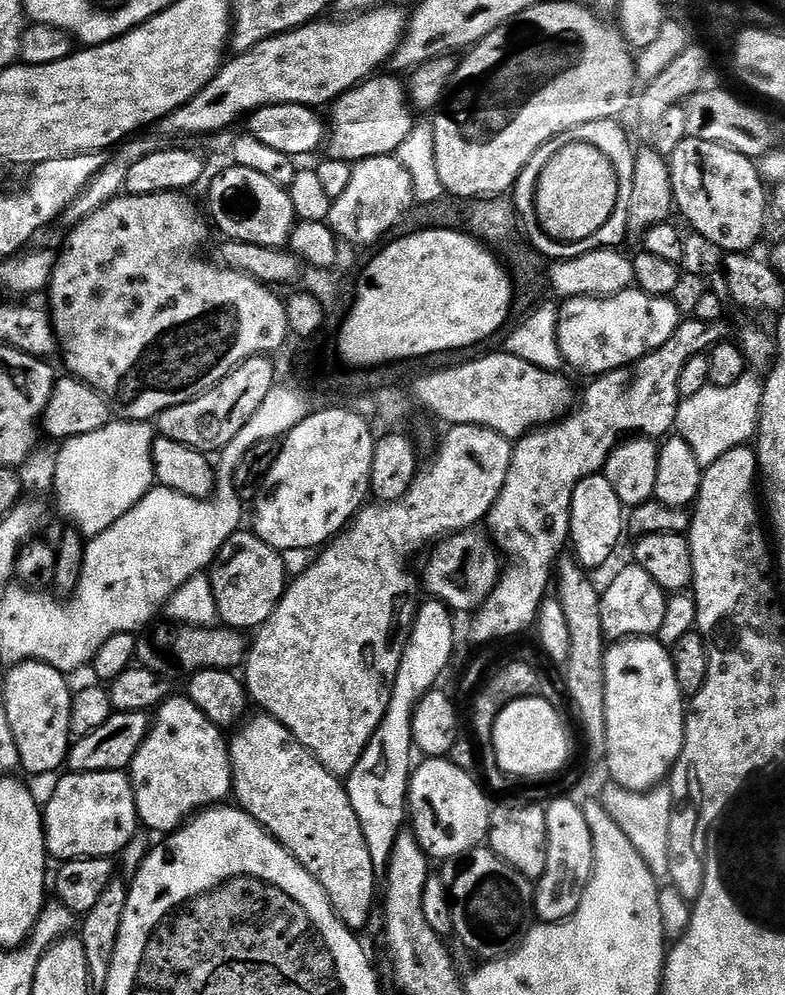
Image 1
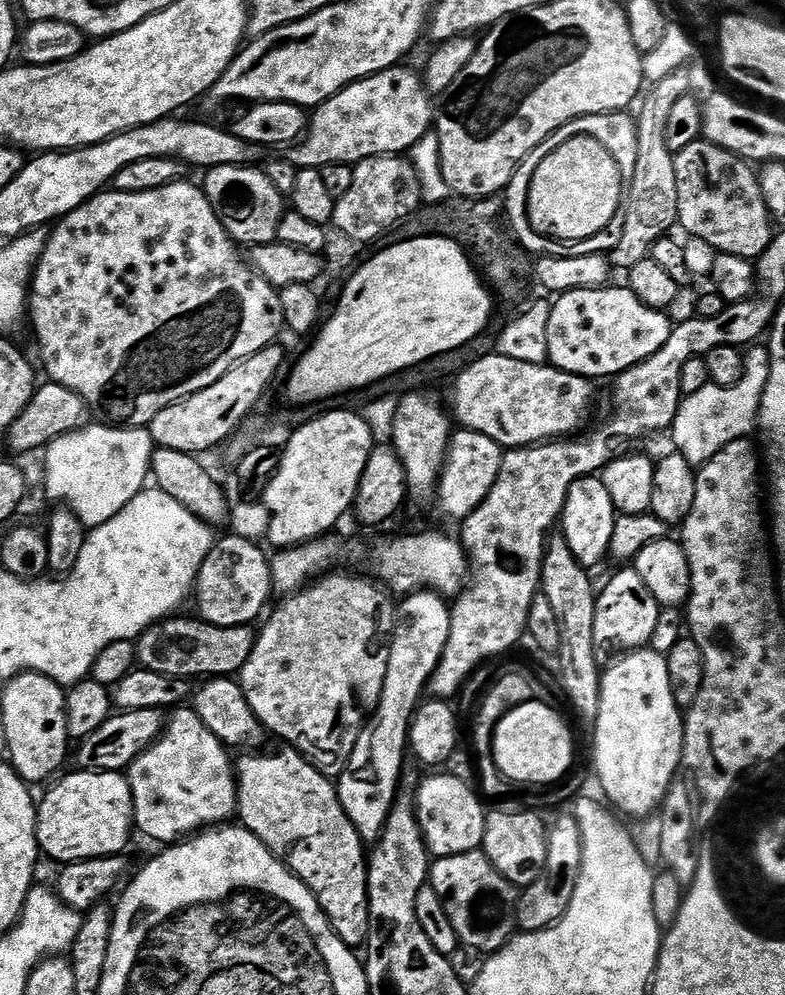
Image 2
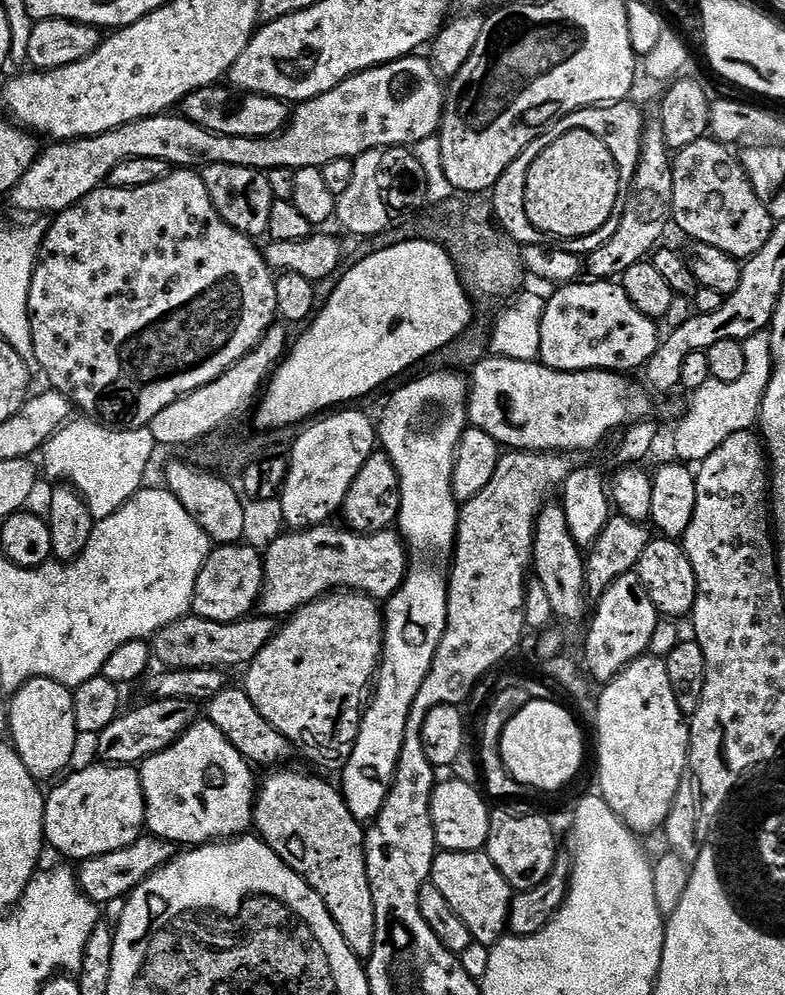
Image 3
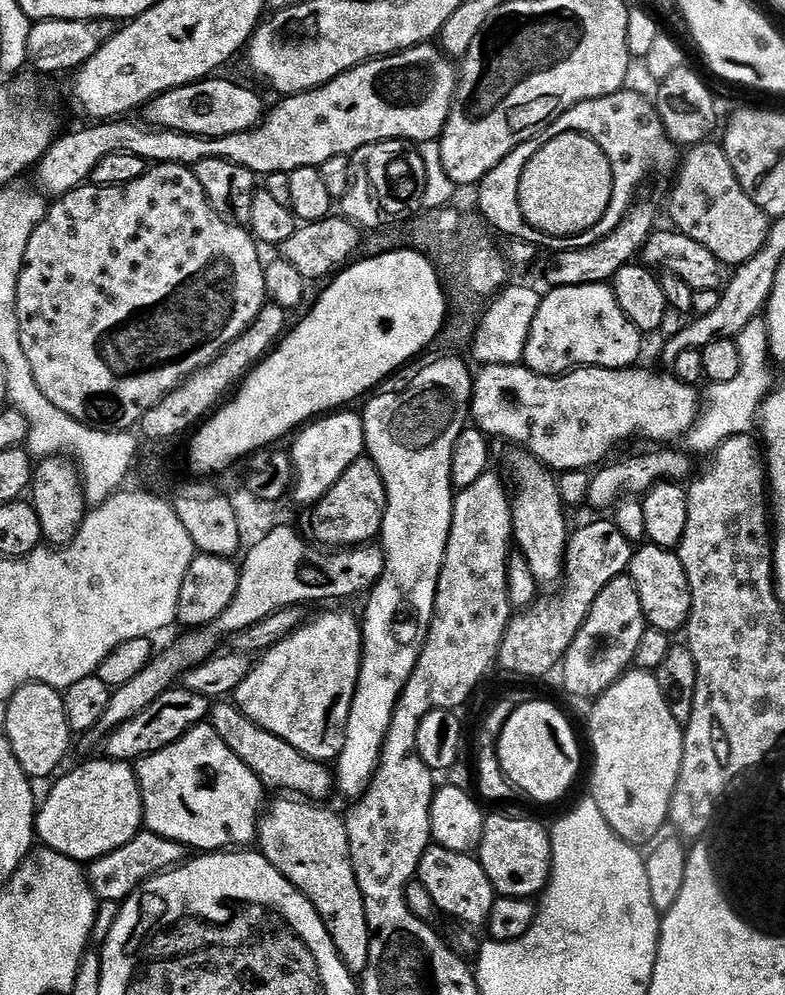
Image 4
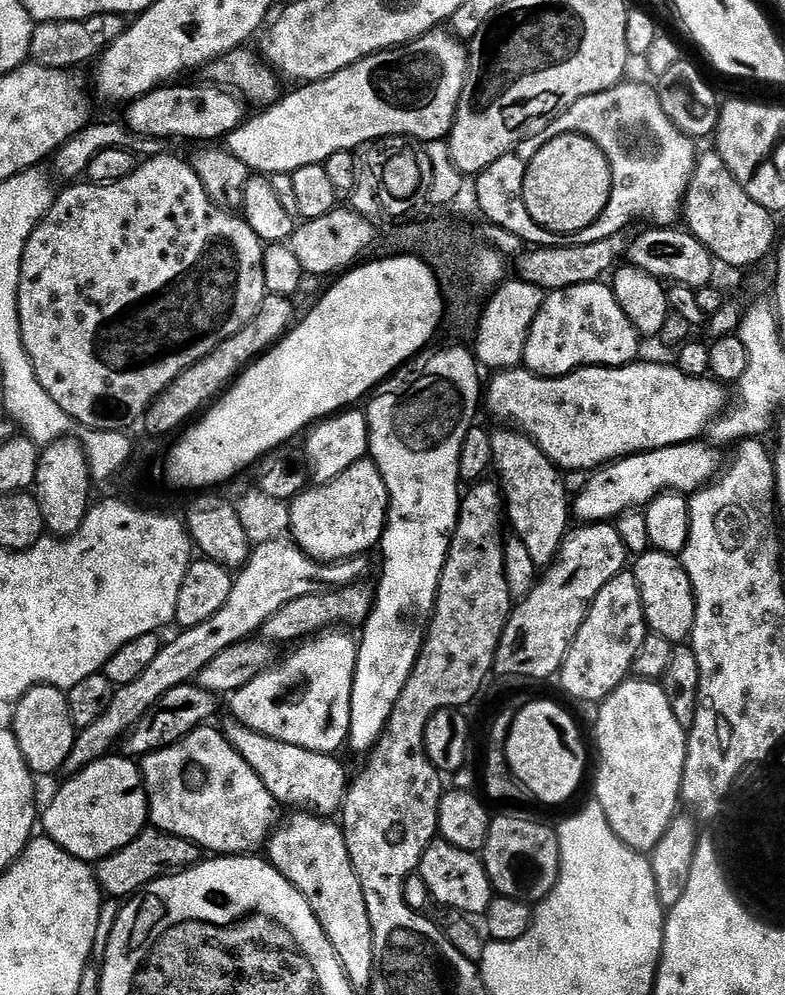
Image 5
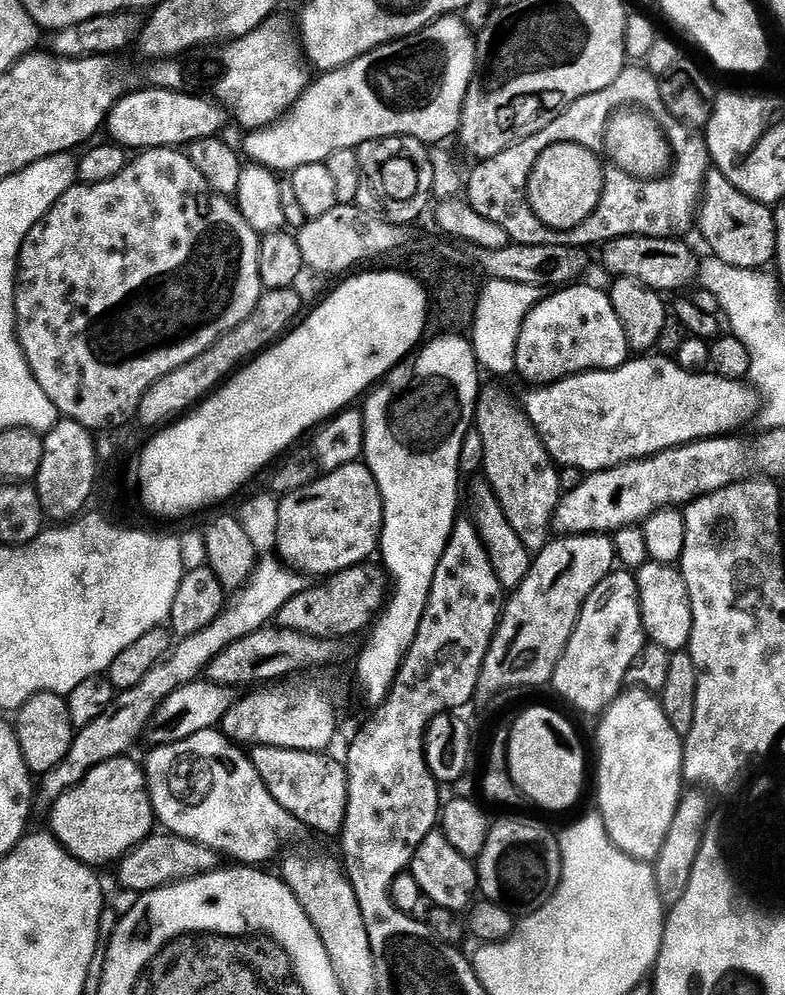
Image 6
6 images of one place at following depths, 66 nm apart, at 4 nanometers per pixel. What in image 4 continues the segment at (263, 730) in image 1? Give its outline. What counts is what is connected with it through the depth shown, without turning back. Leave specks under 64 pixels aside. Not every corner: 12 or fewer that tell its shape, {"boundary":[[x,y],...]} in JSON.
{"boundary":[[284,794],[258,848],[363,973],[372,928],[345,817]]}

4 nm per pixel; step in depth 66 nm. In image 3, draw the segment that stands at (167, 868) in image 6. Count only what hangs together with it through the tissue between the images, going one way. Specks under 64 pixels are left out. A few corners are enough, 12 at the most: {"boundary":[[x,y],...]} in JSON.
{"boundary":[[151,834],[83,861],[80,890],[98,906],[123,901],[177,845]]}

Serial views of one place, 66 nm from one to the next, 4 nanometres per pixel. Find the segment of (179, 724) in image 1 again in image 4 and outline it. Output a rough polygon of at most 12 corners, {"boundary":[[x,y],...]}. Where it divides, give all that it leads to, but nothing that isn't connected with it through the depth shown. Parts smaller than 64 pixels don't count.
{"boundary":[[211,723],[135,765],[147,831],[257,839],[265,785]]}

